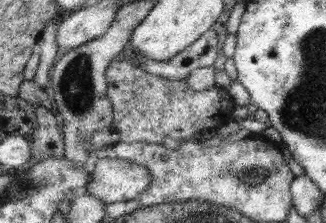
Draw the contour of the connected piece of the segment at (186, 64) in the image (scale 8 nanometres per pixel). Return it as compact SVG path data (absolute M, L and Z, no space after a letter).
M210 29L196 43L192 43L182 52L178 52L170 60L152 60L133 52L139 60L140 68L154 76L168 80L187 80L188 75L196 68L214 66L218 56L218 38L216 31Z

